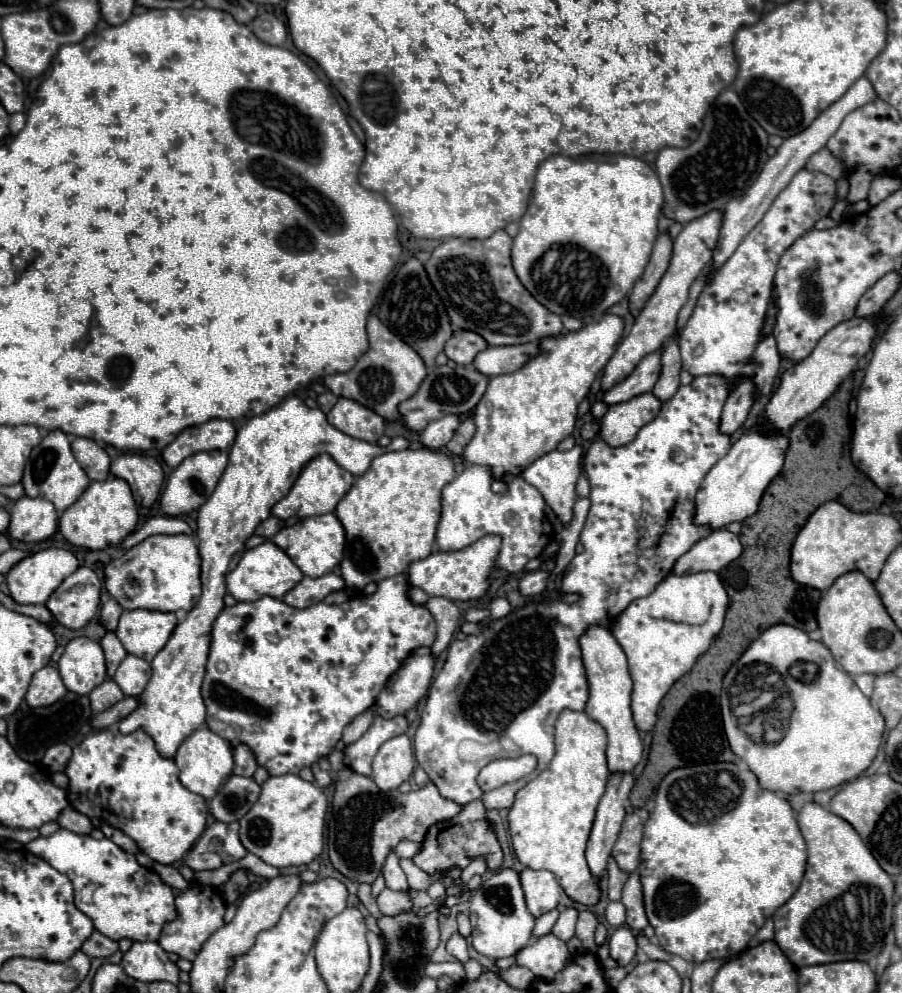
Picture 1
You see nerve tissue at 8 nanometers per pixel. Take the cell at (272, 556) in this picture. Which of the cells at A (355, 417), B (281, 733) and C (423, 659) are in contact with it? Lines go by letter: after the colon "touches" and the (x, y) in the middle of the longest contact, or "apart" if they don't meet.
A: apart
B: touches (259, 597)
C: apart

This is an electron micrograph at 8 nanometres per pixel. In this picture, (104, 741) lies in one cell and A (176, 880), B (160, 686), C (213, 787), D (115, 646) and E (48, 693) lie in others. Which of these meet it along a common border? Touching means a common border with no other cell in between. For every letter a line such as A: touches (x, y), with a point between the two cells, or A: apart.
A: touches (166, 864)
B: touches (146, 735)
C: touches (185, 785)
D: apart
E: apart

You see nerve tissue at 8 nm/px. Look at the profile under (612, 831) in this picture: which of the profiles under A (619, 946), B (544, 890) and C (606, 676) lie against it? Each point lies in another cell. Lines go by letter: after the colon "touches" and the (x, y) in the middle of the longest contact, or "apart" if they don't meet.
A: apart
B: apart
C: touches (621, 771)

